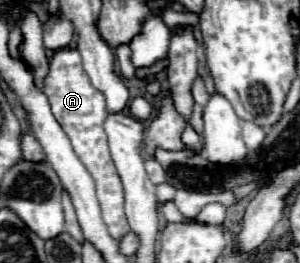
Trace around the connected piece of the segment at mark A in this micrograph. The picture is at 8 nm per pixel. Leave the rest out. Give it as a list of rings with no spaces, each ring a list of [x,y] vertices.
[[[64,47],[64,49],[54,51],[54,55],[50,57],[50,69],[48,69],[48,75],[44,77],[42,91],[46,93],[46,97],[52,105],[54,117],[58,119],[58,123],[70,137],[74,153],[78,155],[78,159],[84,163],[84,167],[94,177],[96,197],[98,197],[98,203],[102,209],[102,219],[108,227],[108,233],[114,239],[124,237],[130,231],[128,221],[124,217],[124,189],[122,189],[120,175],[114,167],[114,161],[110,157],[108,139],[106,139],[106,133],[102,127],[102,123],[108,115],[106,101],[104,101],[104,95],[90,85],[90,79],[82,69],[82,59],[80,59],[78,49]]]

